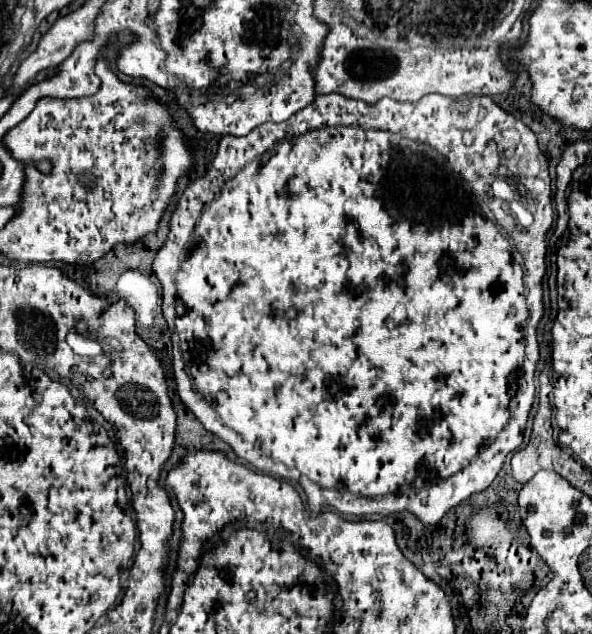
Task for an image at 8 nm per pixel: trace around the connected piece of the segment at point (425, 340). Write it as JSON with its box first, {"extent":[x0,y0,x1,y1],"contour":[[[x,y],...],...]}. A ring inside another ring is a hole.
{"extent":[153,93,553,525],"contour":[[[337,93],[321,95],[313,101],[313,105],[307,105],[289,117],[289,121],[277,125],[259,125],[253,129],[253,133],[249,133],[249,137],[221,137],[217,155],[207,175],[187,185],[173,211],[171,231],[153,261],[153,271],[163,285],[163,307],[173,341],[173,373],[177,393],[183,405],[195,413],[207,431],[235,449],[238,459],[259,472],[299,481],[307,491],[307,503],[313,513],[319,513],[325,505],[335,507],[339,513],[359,517],[373,513],[391,515],[407,509],[425,525],[435,525],[463,499],[487,489],[497,477],[507,453],[519,449],[523,443],[523,429],[535,397],[533,373],[539,361],[537,323],[543,317],[542,280],[547,269],[546,239],[553,223],[553,203],[547,159],[539,151],[535,135],[527,125],[523,125],[523,121],[501,111],[503,109],[491,97],[453,100],[433,93],[417,103],[397,103],[385,97],[377,105],[367,107],[360,100],[347,99]],[[507,131],[517,131],[513,149],[507,149],[501,141],[501,135]],[[493,179],[507,179],[519,187],[515,200],[508,201],[508,207],[499,207],[499,219],[508,221],[497,221],[495,213],[489,209],[490,200],[481,197],[487,197],[491,189],[491,185],[485,181]],[[347,491],[357,493],[357,497],[371,499],[345,499]]]}

